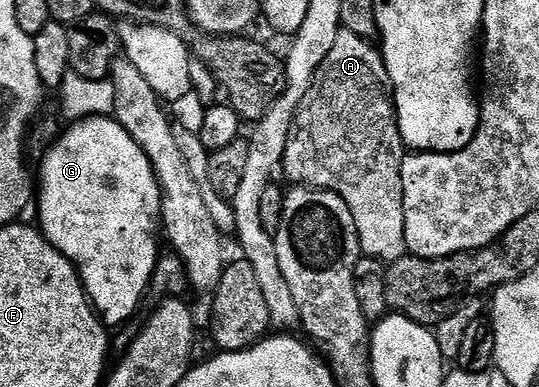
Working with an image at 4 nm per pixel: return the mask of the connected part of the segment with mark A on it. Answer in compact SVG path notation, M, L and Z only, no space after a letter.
M345 30L338 33L332 50L328 50L328 58L324 58L320 70L316 70L312 90L304 94L304 102L300 102L296 110L281 171L286 172L291 185L325 188L327 192L335 192L337 196L344 198L356 222L362 256L393 262L407 255L402 193L404 145L398 129L398 116L394 112L394 101L384 83L386 67L382 54L372 45L374 44L369 39L358 37L354 33Z

